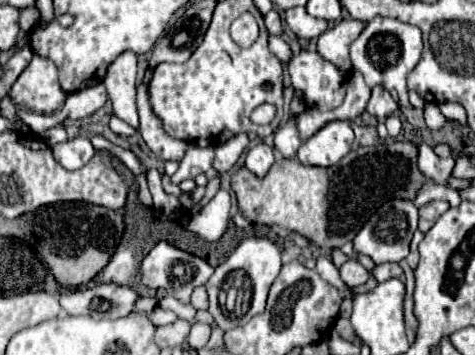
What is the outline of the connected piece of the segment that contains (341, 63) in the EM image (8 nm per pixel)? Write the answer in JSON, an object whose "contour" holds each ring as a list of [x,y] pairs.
{"contour":[[[341,20],[339,24],[327,28],[319,38],[317,38],[317,54],[337,66],[345,76],[351,76],[351,60],[349,60],[349,46],[351,42],[363,32],[367,26],[365,20]]]}

